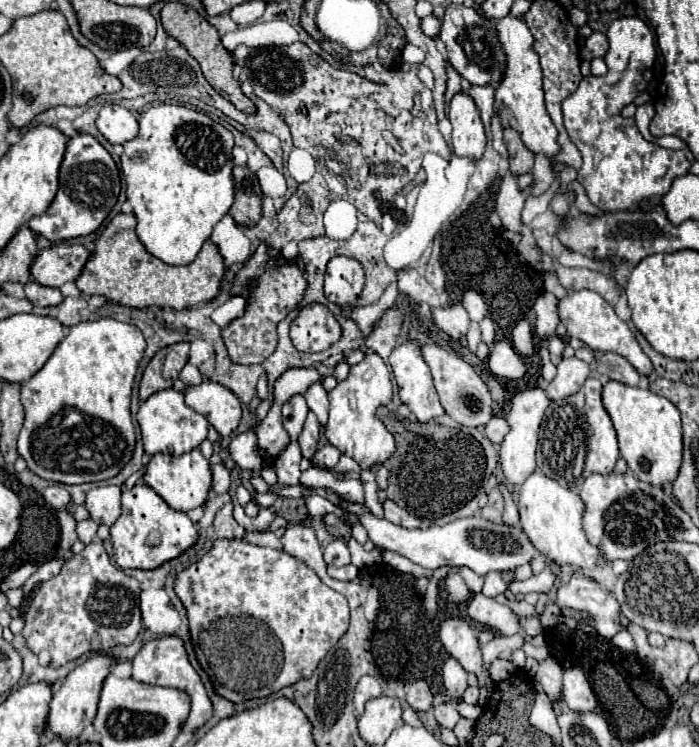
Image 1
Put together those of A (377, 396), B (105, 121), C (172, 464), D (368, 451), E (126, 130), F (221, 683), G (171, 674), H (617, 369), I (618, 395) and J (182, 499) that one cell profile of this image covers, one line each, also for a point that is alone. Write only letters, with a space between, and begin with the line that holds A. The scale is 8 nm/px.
A D
B E
C J
F
G
H
I

